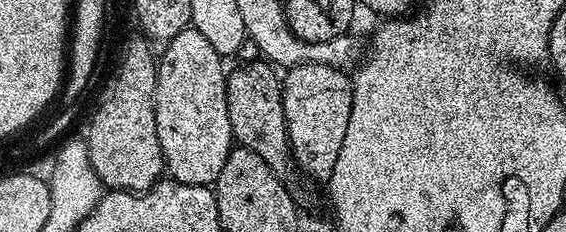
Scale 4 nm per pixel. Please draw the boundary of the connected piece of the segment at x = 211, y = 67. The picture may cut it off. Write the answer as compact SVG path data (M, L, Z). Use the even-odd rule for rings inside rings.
M193 25L186 27L170 43L161 48L158 59L158 76L154 94L154 112L156 113L156 137L162 150L162 161L169 178L184 185L204 187L213 185L228 161L232 146L230 122L228 121L228 101L226 100L227 68L222 68L223 56L208 45L207 39Z

